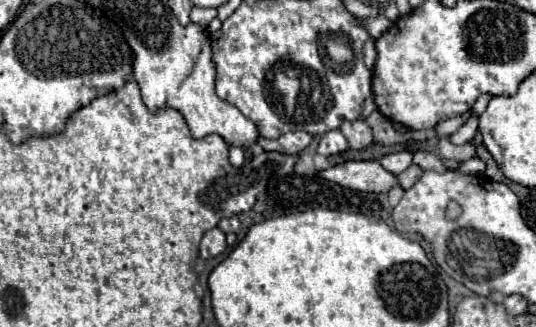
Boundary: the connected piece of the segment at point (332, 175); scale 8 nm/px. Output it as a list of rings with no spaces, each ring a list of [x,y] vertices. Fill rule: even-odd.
[[[350,160],[322,170],[322,178],[360,192],[390,192],[394,186],[398,186],[398,178],[394,174],[388,174],[388,170],[384,170],[378,160]]]

